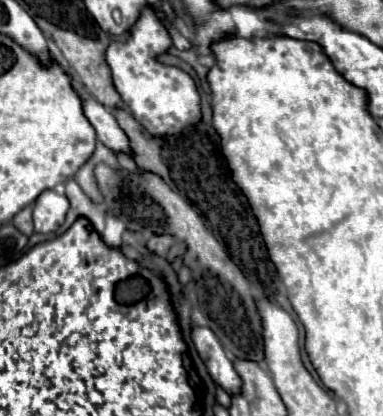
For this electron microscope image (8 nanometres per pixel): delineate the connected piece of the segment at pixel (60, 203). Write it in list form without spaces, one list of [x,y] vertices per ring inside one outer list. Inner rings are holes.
[[[55,190],[41,192],[33,208],[35,232],[43,232],[43,234],[55,232],[65,222],[67,210],[69,210],[67,196],[59,196]]]

